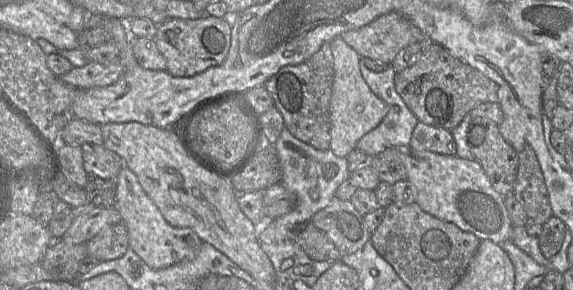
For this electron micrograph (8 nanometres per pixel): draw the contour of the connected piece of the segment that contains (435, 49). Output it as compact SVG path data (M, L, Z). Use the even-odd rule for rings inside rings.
M426 43L415 62L396 73L394 83L396 92L419 122L450 132L477 105L498 103L493 81L435 43Z

